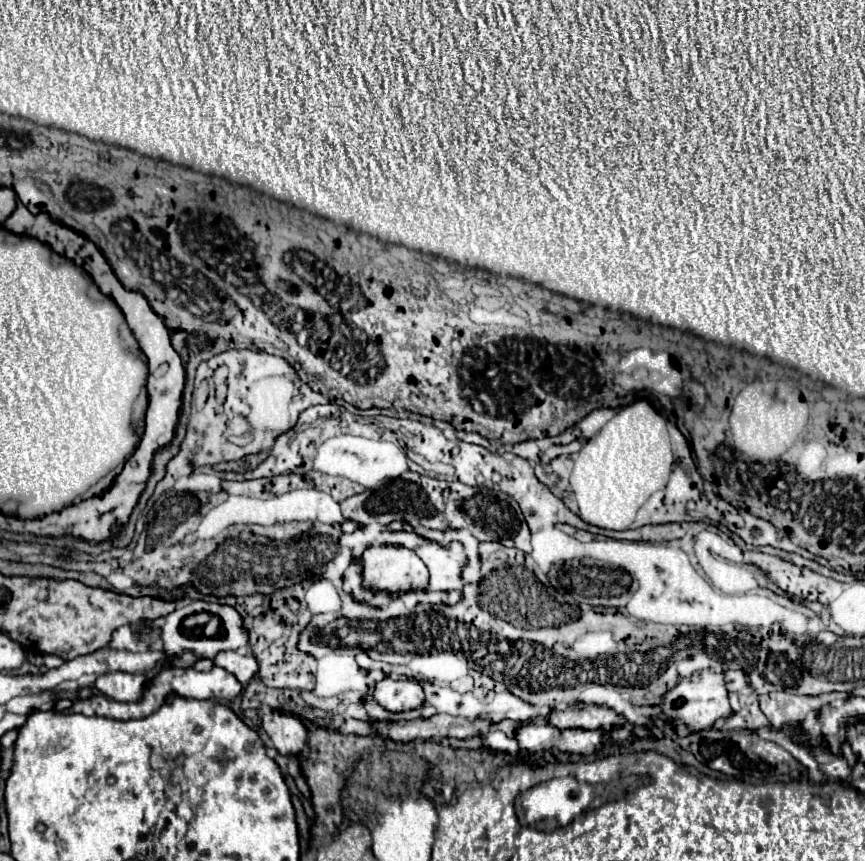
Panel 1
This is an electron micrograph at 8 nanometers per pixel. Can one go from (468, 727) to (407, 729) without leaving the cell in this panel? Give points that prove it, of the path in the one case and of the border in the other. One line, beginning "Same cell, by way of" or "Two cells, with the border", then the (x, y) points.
Same cell, by way of (439, 721)

